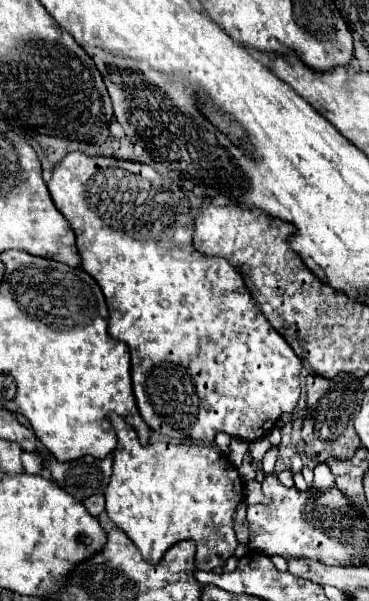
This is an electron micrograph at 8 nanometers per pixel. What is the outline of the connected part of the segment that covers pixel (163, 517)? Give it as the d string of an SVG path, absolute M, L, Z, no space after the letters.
M116 413L108 415L108 421L118 437L118 449L114 455L114 467L110 483L104 491L106 497L106 513L118 525L132 543L140 549L142 557L148 563L158 563L168 547L182 539L192 539L196 543L196 569L212 571L214 567L222 567L228 557L234 555L238 547L234 535L234 513L238 505L244 501L244 483L230 465L230 461L216 449L206 445L170 445L170 443L148 443L140 445L136 431L124 423L124 419Z

